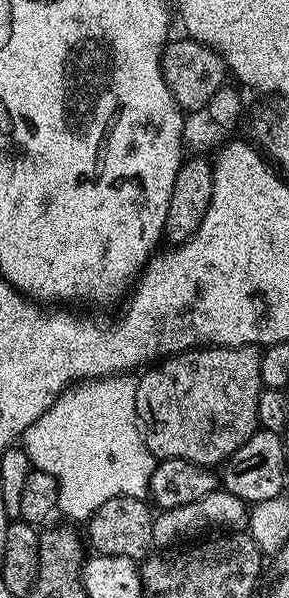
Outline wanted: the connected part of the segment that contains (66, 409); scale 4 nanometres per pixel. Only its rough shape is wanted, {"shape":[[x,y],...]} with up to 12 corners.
{"shape":[[137,377],[61,393],[23,434],[57,481],[57,513],[88,522],[144,498],[158,458]]}

